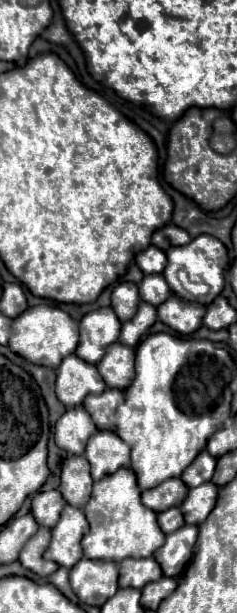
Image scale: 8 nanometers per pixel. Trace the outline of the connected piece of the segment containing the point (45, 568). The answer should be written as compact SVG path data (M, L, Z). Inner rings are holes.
M40 527L36 531L36 535L24 545L24 549L20 553L18 561L22 563L22 567L30 569L32 573L36 573L40 577L52 575L58 569L58 563L44 559L44 551L46 551L48 543L50 543L50 529L48 527Z

